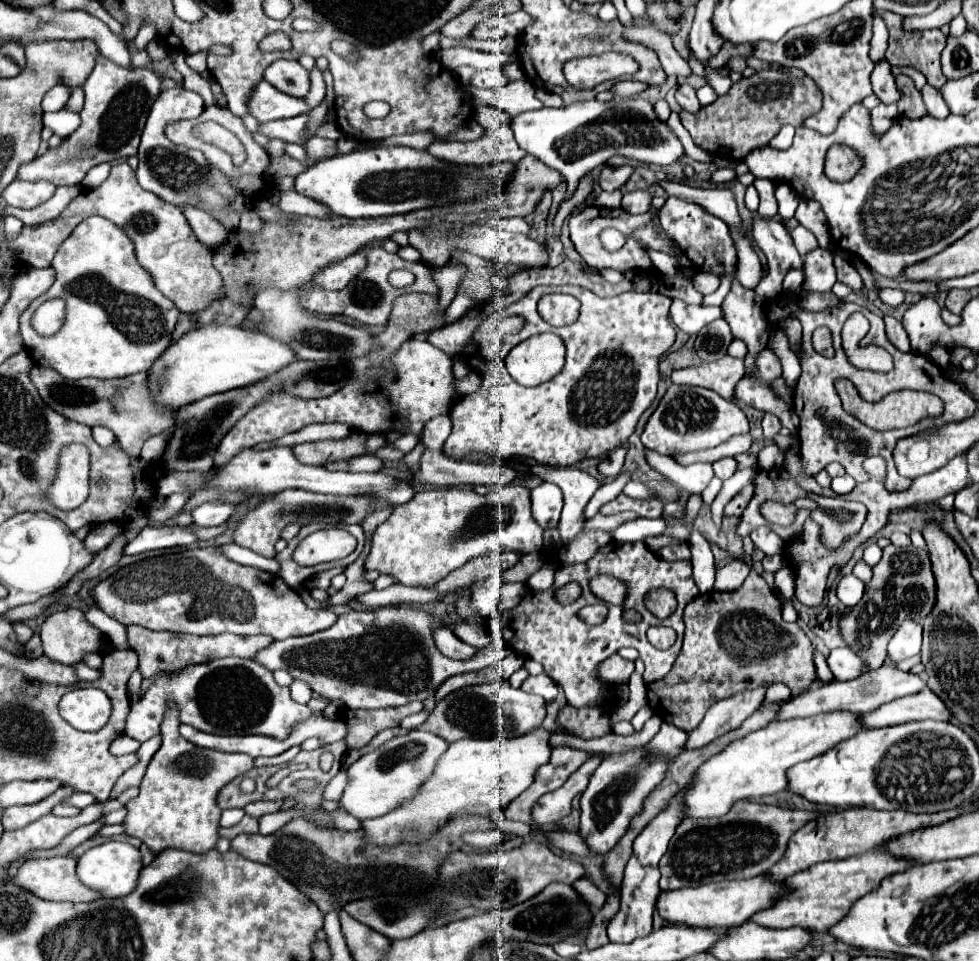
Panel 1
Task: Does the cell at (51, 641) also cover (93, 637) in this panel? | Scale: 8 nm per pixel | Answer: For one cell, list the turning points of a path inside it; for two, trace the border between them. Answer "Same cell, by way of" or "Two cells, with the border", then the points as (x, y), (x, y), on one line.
Same cell, by way of (57, 636), (77, 644)

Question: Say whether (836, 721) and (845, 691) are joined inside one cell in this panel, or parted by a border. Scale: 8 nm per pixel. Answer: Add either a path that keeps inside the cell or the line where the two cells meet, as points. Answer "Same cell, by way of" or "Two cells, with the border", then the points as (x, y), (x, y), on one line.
Two cells, with the border (774, 720), (788, 720), (793, 719), (794, 717), (800, 718), (816, 716), (836, 711), (856, 712), (858, 715), (862, 715)

